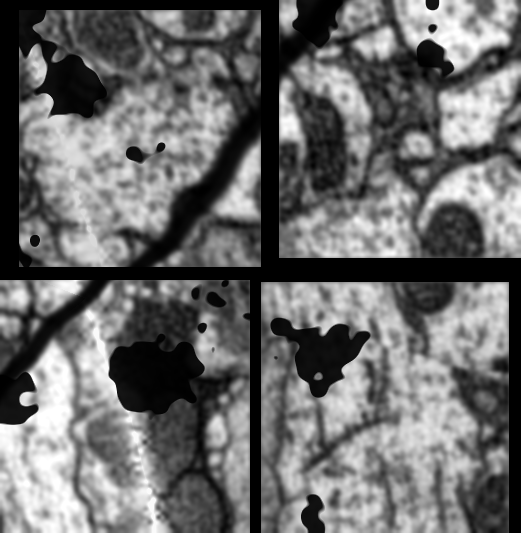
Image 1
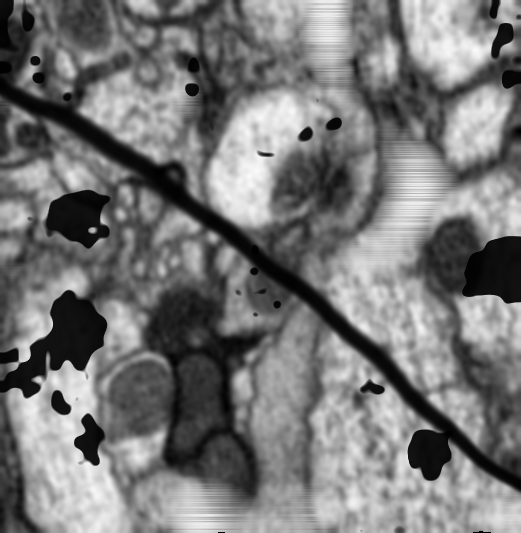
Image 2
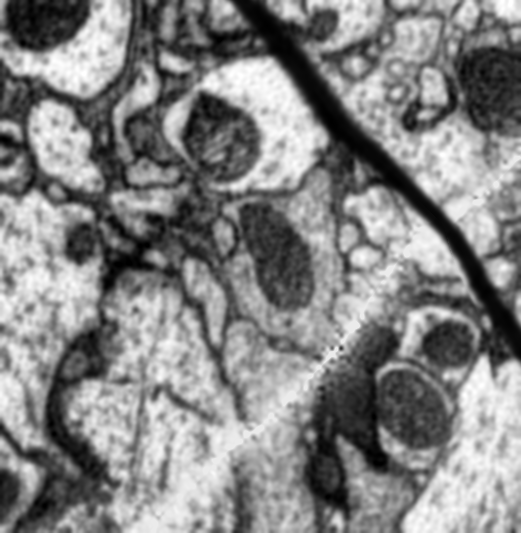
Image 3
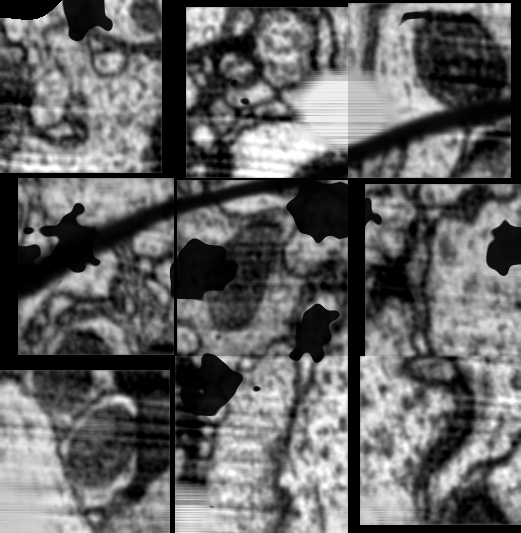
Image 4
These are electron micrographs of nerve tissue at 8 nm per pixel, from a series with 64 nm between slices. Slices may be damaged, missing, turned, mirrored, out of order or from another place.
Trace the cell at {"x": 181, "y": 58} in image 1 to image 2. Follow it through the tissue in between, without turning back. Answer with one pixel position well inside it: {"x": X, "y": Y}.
{"x": 148, "y": 36}

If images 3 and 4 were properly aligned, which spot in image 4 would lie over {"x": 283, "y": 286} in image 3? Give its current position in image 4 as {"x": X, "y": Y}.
{"x": 238, "y": 311}

